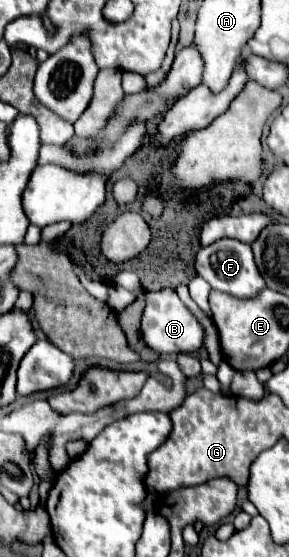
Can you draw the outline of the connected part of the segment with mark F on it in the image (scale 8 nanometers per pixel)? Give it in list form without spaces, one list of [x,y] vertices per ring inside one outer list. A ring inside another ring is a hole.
[[[222,238],[206,248],[200,248],[200,252],[196,254],[194,268],[196,268],[198,276],[204,278],[214,290],[228,292],[232,296],[240,296],[240,298],[256,296],[256,292],[260,292],[260,288],[266,286],[256,264],[254,264],[250,244],[244,244],[244,242],[238,242],[232,238]]]

